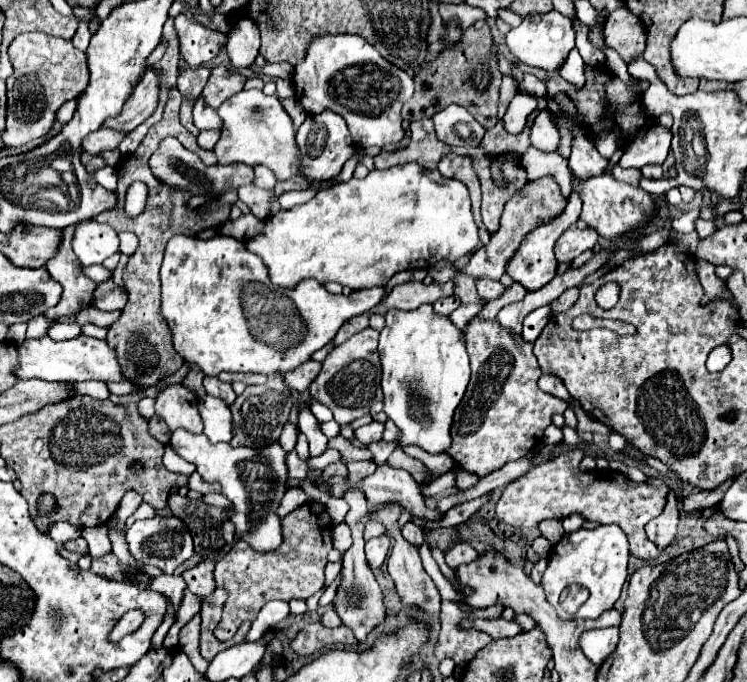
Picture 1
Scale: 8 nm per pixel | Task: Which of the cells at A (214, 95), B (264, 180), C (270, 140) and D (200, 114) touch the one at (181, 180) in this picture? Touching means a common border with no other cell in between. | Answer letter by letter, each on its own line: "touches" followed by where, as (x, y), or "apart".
A: apart
B: touches (254, 175)
C: touches (235, 163)
D: apart

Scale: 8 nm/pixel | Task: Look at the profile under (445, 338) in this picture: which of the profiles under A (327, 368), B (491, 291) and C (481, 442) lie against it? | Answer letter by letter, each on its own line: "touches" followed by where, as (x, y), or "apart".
A: touches (380, 367)
B: apart
C: touches (464, 391)

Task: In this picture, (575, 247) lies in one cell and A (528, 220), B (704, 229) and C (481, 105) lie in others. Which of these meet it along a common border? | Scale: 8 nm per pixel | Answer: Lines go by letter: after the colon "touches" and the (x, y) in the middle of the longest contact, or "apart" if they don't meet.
A: apart
B: apart
C: apart

